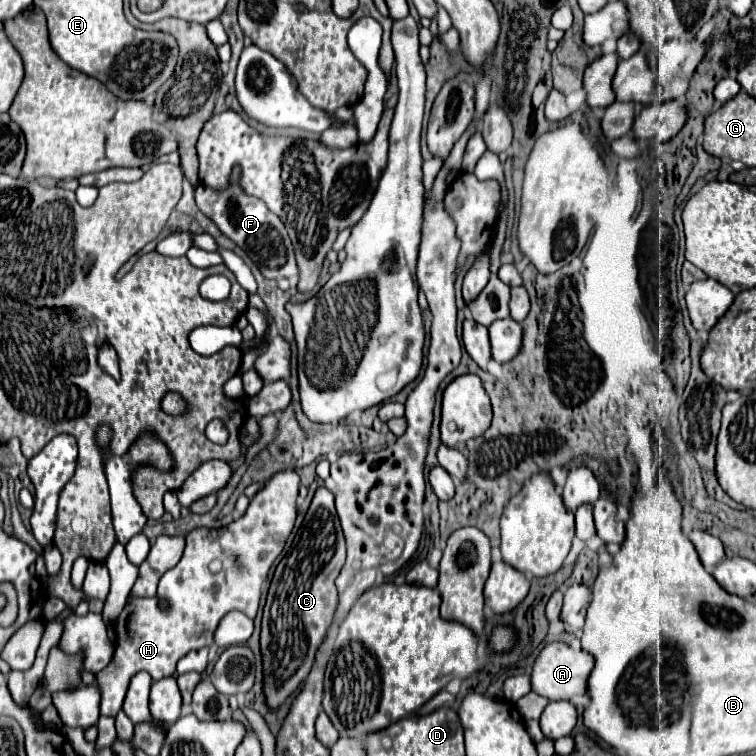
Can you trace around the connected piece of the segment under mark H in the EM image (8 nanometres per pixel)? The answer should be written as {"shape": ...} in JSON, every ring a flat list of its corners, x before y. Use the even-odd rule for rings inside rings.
{"shape":[[294,470,276,472,256,492,250,500,250,508,240,520,220,530,192,530,186,536,182,560,160,578,158,594,152,598,136,598,125,605,115,623,115,651,114,642,106,636,101,614,89,612,82,618,74,613,68,616,58,646,68,655,82,651,86,654,84,670,94,672,95,681,102,688,100,714,118,714,128,682,136,672,148,672,153,681,170,677,176,672,176,662,188,650,210,646,216,626,228,612,240,610,248,618,256,616,268,570,294,528,298,484,300,476],[160,598,166,602,164,610,160,608],[108,664,110,668,106,668]]}

